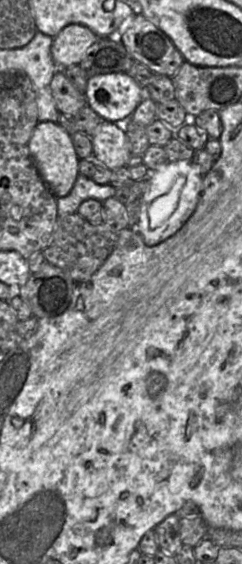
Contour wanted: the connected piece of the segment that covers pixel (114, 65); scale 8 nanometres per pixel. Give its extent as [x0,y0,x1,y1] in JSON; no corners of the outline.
[79,39,134,77]

